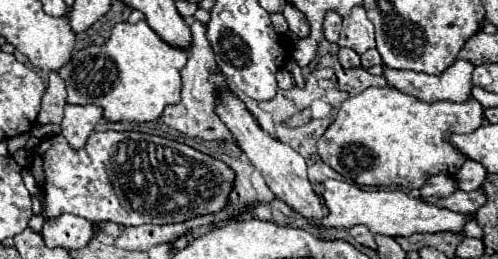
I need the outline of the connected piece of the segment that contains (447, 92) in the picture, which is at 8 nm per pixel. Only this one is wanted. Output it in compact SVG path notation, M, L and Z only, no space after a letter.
M455 60L439 76L429 76L411 70L391 70L391 68L385 68L383 76L389 82L389 86L405 94L411 94L423 102L437 102L437 100L465 102L471 98L473 68L475 66L469 60Z

